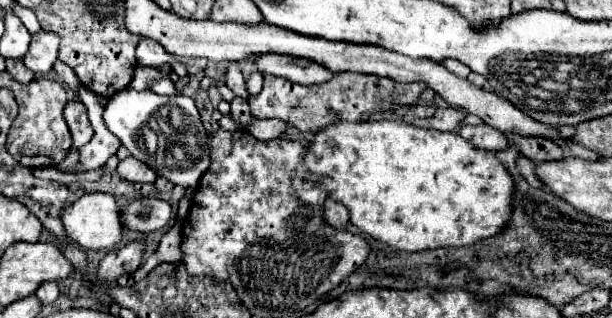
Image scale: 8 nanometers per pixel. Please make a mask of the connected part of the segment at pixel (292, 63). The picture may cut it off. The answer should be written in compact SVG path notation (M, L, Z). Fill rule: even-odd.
M265 53L265 55L257 55L253 59L253 63L255 63L257 71L261 71L261 73L285 77L299 85L313 85L313 83L329 81L329 77L333 77L333 73L329 69L325 69L323 65L305 61L301 57L285 57L285 55Z

